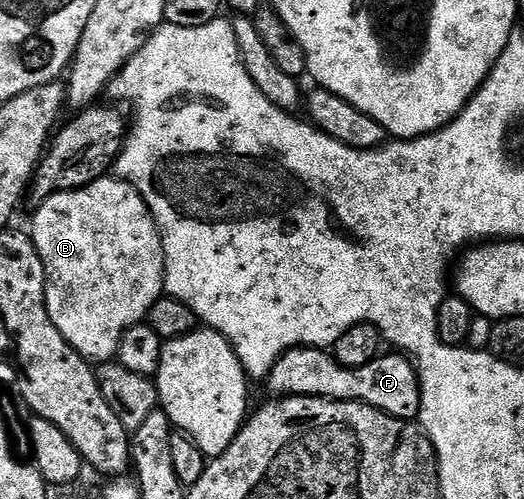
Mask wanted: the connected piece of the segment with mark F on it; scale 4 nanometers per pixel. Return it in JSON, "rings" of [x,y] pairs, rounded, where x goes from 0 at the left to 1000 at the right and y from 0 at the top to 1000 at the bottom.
{"rings":[[[592,695],[555,699],[532,717],[517,747],[506,758],[506,772],[534,796],[626,796],[632,804],[695,804],[729,828],[740,828],[767,844],[790,846],[803,816],[800,749],[790,729],[760,703],[733,705],[712,727],[697,735],[668,739],[641,727],[630,705]]]}

